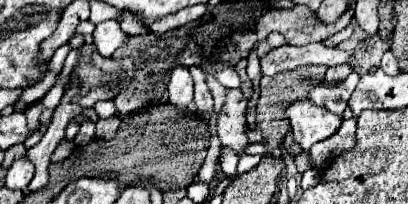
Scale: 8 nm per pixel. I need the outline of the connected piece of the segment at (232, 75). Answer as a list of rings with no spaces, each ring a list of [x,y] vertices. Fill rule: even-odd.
[[[224,68],[224,70],[220,70],[220,72],[210,70],[210,74],[214,74],[214,76],[218,78],[218,82],[220,82],[222,86],[226,86],[226,88],[242,88],[242,80],[240,80],[238,72],[232,70],[232,68]]]

